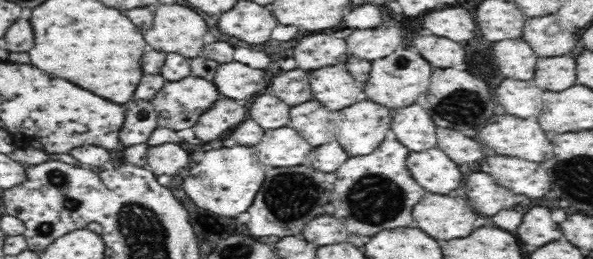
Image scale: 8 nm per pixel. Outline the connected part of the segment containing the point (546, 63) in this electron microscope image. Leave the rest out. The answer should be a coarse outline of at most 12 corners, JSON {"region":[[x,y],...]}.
{"region":[[569,54],[536,62],[534,82],[554,92],[574,86],[576,61]]}

